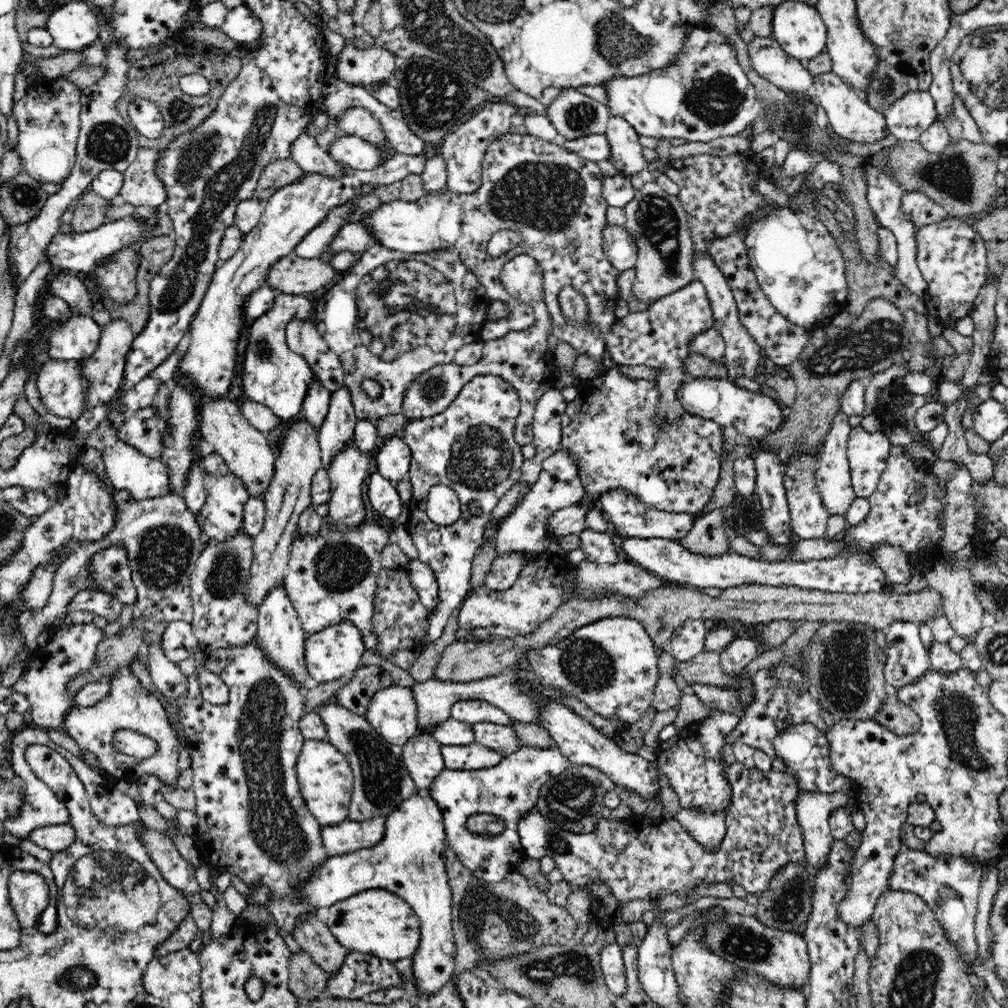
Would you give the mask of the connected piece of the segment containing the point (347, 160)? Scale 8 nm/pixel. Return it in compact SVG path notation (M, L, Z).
M352 135L336 138L328 153L341 165L361 171L371 171L383 167L384 153L372 143Z

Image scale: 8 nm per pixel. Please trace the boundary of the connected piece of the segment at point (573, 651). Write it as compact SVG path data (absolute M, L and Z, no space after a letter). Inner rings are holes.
M621 616L601 618L592 624L587 624L586 626L577 628L569 637L559 640L556 644L537 649L530 647L525 652L525 655L526 660L528 660L528 664L530 664L530 668L532 668L532 671L534 671L534 674L539 680L539 684L542 684L542 686L549 686L550 688L557 688L560 692L563 692L563 694L567 694L567 696L573 696L574 698L581 700L588 708L591 709L592 712L596 712L608 720L616 720L617 718L617 720L621 720L621 722L626 722L621 724L622 730L620 730L620 732L626 728L630 728L631 723L636 722L636 720L640 720L640 718L642 718L642 714L644 714L646 710L652 706L654 688L656 688L656 682L659 676L658 652L657 648L654 646L653 640L650 638L650 635L646 632L644 626L642 626L642 624L640 624L637 620Z

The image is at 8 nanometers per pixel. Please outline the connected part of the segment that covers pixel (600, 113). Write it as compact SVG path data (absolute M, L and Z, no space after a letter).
M564 88L548 106L546 116L556 127L559 139L604 135L611 115L608 107L576 89Z

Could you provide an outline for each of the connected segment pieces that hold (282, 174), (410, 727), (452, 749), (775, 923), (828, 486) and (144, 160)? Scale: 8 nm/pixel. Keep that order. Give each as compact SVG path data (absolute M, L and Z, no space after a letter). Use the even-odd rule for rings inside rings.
M291 158L273 160L261 172L255 194L257 195L257 193L270 186L285 187L287 184L292 184L295 180L298 180L304 173L306 172Z
M393 684L375 692L364 717L390 744L404 746L409 738L421 732L410 687Z
M478 742L466 745L441 745L441 753L448 769L492 768L504 758L501 752Z
M808 863L786 864L778 871L774 878L770 879L769 887L758 894L757 914L759 921L767 926L787 931L795 932L802 924L805 924L812 912L812 896L816 888L817 872L810 874Z
M838 412L832 421L828 436L824 440L823 448L819 452L816 468L815 485L820 493L822 503L826 505L830 515L844 516L852 501L857 497L853 491L851 474L847 454L847 442L850 437L851 427L848 425L848 415Z
M142 147L136 158L123 172L123 185L119 194L126 202L136 206L163 208L166 200L166 189L158 179L154 166L158 160L159 151Z

